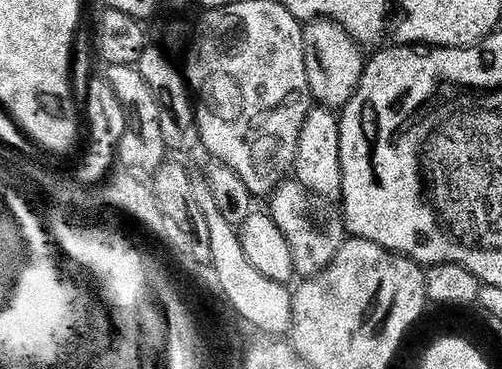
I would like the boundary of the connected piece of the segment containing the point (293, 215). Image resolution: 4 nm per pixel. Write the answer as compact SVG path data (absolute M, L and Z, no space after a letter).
M288 180L280 184L275 193L270 195L270 202L271 219L275 221L277 228L281 228L281 232L285 232L293 248L296 275L314 276L326 270L349 237L342 213L308 194L298 180Z

